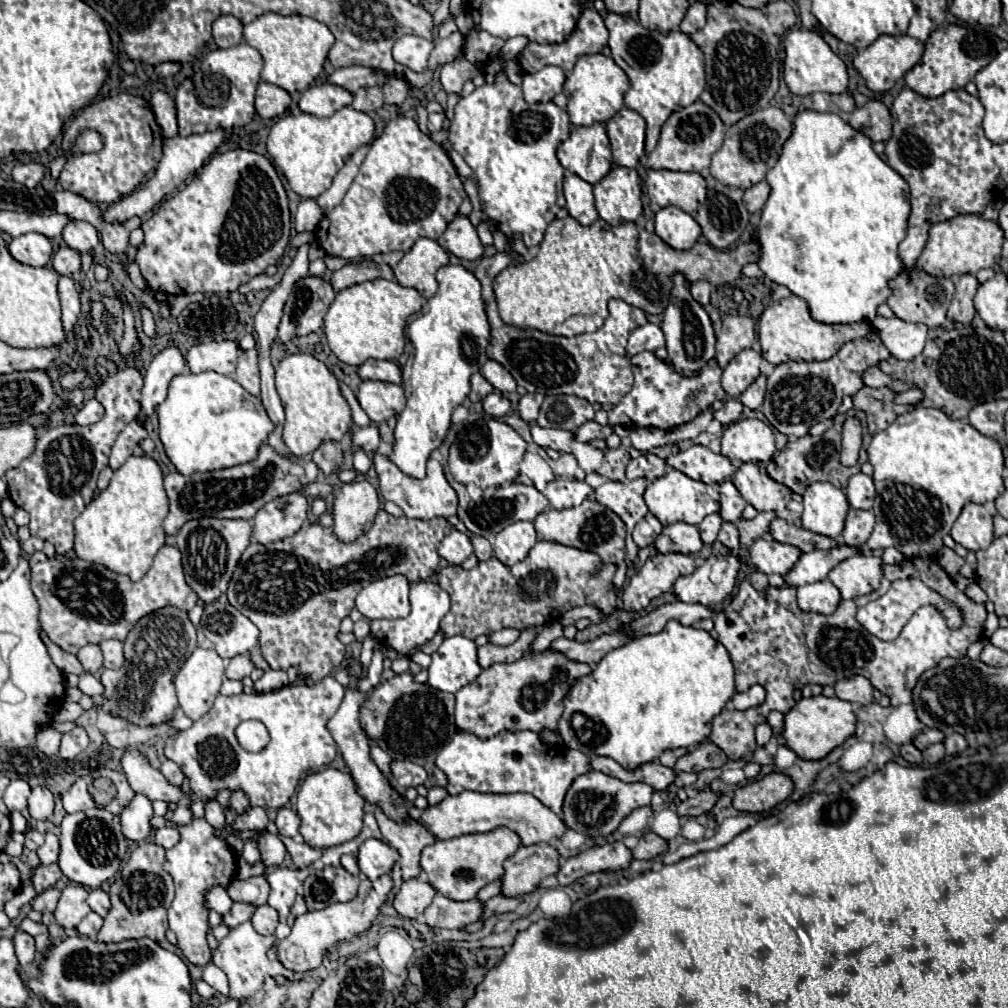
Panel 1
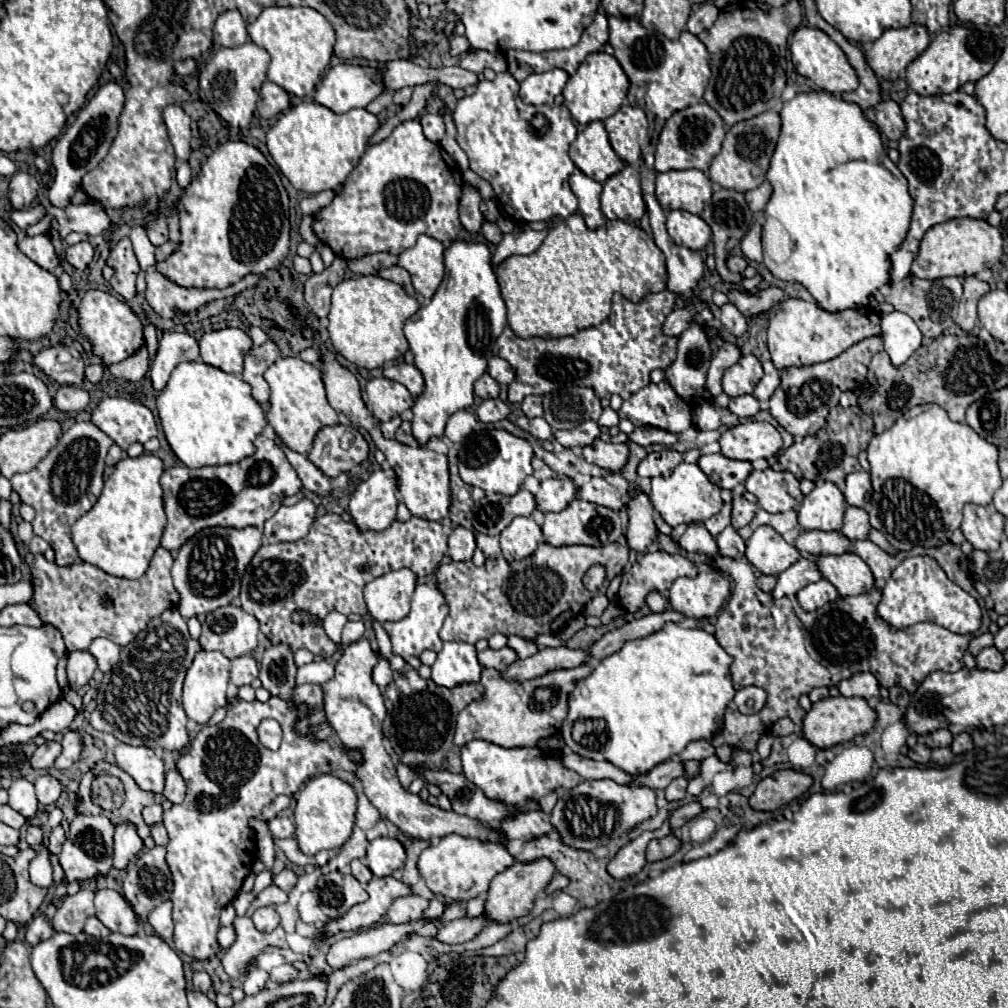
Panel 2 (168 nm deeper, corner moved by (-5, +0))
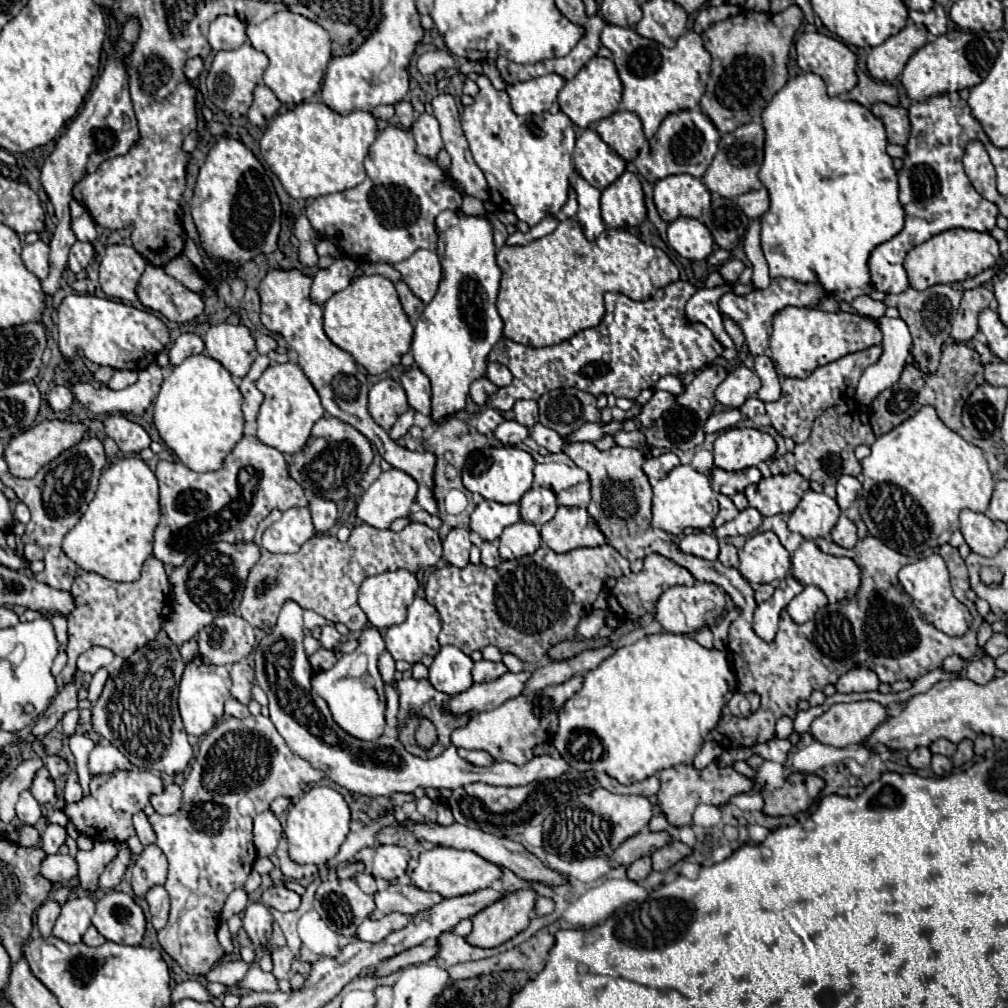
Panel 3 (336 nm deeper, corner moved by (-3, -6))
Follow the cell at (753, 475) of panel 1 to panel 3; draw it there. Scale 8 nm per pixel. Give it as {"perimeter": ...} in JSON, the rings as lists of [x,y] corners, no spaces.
{"perimeter":[[[790,472],[762,478],[758,484],[748,486],[744,494],[750,506],[756,508],[762,516],[774,516],[780,512],[790,514],[808,490],[808,480],[804,480],[798,472]]]}

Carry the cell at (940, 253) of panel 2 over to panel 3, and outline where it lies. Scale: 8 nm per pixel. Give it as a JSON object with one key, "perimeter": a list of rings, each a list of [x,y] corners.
{"perimeter":[[[956,228],[956,230],[946,230],[942,234],[936,234],[928,242],[912,248],[904,260],[904,268],[910,286],[916,290],[926,290],[934,284],[952,284],[952,282],[962,282],[966,278],[972,278],[982,270],[996,266],[998,258],[1000,258],[998,242],[988,232]]]}

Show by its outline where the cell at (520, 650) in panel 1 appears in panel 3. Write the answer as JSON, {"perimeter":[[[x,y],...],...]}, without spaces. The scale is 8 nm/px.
{"perimeter":[[[480,660],[474,662],[472,668],[472,678],[474,682],[492,682],[496,678],[500,678],[502,674],[506,674],[506,666],[502,662],[488,662],[488,660]]]}

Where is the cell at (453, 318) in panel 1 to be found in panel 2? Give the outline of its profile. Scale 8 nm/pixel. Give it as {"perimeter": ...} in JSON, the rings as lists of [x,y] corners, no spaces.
{"perimeter":[[[454,242],[444,252],[444,280],[438,292],[432,296],[430,304],[422,306],[404,326],[404,334],[410,342],[410,350],[414,354],[414,366],[424,376],[424,390],[414,400],[412,406],[412,436],[418,446],[426,446],[430,438],[444,436],[444,424],[448,418],[460,410],[470,408],[474,402],[474,382],[486,372],[488,360],[494,356],[496,338],[502,334],[506,326],[506,306],[500,298],[500,288],[496,282],[496,274],[490,262],[490,250],[482,242]]]}

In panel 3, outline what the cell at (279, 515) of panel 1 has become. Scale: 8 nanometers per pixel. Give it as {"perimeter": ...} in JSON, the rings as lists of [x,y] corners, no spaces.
{"perimeter":[[[290,508],[282,518],[268,526],[262,534],[262,548],[270,552],[298,552],[300,546],[314,536],[314,524],[308,508]]]}

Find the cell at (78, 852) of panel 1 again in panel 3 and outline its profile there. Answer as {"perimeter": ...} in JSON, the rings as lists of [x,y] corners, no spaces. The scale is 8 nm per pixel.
{"perimeter":[[[46,856],[42,860],[40,874],[52,884],[68,884],[78,874],[78,864],[72,856]]]}

